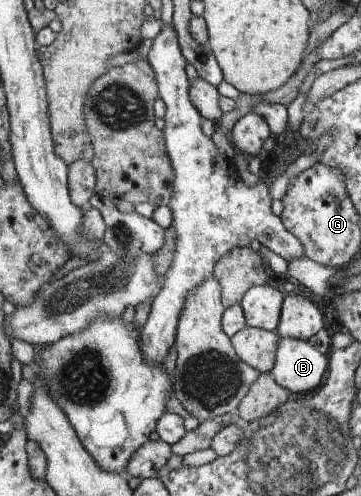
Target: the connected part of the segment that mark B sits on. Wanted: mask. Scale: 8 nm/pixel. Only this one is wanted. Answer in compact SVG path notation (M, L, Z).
M281 337L276 363L270 374L281 387L289 390L292 396L297 396L316 390L323 382L327 370L328 356L321 355L309 341Z

